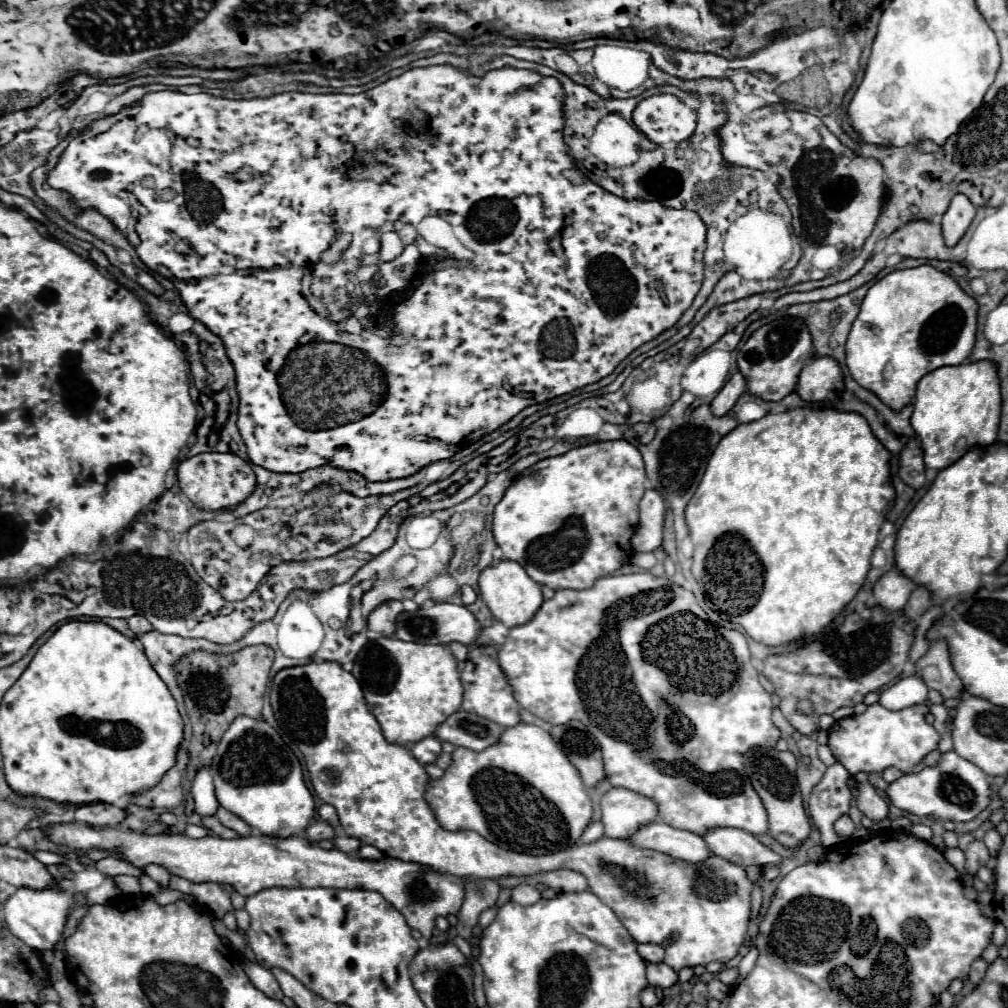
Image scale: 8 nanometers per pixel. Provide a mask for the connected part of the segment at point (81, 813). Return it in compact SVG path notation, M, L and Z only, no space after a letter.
M89 803L81 805L75 811L75 821L77 823L87 823L95 827L105 827L105 825L119 825L127 817L127 811L117 807L117 805L105 805L105 803Z

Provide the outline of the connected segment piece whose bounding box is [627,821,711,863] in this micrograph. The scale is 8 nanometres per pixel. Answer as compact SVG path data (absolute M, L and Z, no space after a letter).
M661 821L641 825L641 829L637 829L633 837L627 837L627 841L637 845L639 849L653 849L683 861L691 861L691 863L705 861L711 855L701 835L675 829Z

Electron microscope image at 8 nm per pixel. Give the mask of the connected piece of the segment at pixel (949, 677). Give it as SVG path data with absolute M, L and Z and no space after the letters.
M935 641L929 647L929 651L915 663L915 673L929 685L929 689L937 689L945 699L959 697L963 691L961 679L951 667L949 651L943 641Z

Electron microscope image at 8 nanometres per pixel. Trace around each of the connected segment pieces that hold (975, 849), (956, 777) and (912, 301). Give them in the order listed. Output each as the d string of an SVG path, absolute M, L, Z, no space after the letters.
M973 841L973 843L967 847L965 857L967 857L967 871L969 871L969 873L975 873L981 865L987 863L989 851L987 851L987 847L985 847L983 841Z
M955 751L945 753L939 765L925 767L919 773L901 775L887 787L887 797L895 807L911 815L931 817L935 821L969 821L989 805L989 795L991 789L987 775L977 765L959 757Z
M931 265L897 269L887 273L875 285L869 287L861 303L861 311L847 337L845 361L849 373L861 387L873 391L885 405L899 411L911 403L917 383L923 375L943 365L965 363L975 345L975 335L977 335L977 301L971 295L967 295L951 275Z

